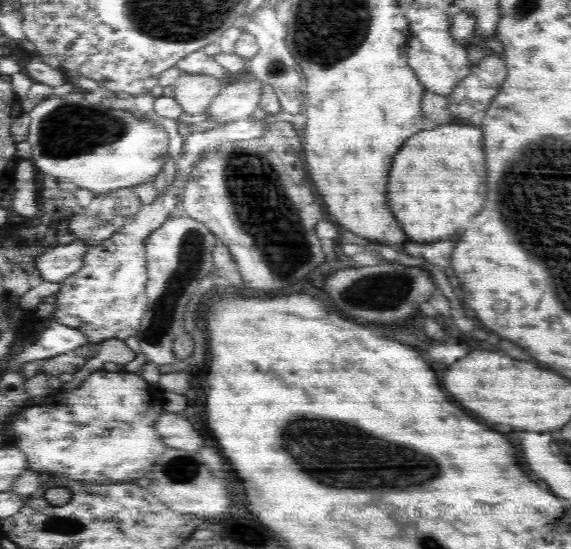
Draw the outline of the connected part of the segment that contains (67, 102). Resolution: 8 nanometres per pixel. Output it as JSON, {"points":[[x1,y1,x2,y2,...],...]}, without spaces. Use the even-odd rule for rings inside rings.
{"points":[[80,89,69,95,53,95,42,100,28,112,30,117,29,137,31,161,37,174,52,175,56,181,71,188,88,189,96,196,105,195,114,189,133,188,154,181,161,171,164,157,169,156,169,136,161,124,151,119,137,119,126,109,115,109,105,103,90,106]]}

